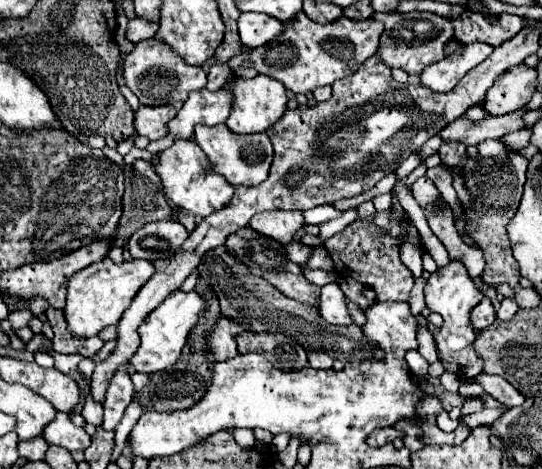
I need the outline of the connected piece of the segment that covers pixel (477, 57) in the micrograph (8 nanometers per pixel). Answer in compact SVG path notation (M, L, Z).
M487 43L463 45L463 51L455 51L455 55L445 55L439 63L427 67L421 73L421 83L433 91L447 93L461 81L461 77L465 77L473 67L485 61L491 51L493 47Z

